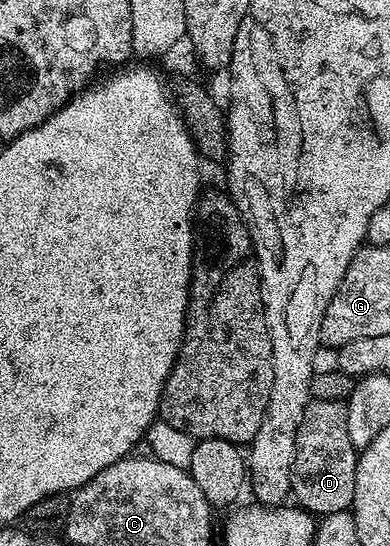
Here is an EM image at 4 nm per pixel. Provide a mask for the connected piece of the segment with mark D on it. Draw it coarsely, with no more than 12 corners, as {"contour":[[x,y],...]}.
{"contour":[[311,398],[290,490],[315,517],[349,512],[359,452],[343,401]]}

